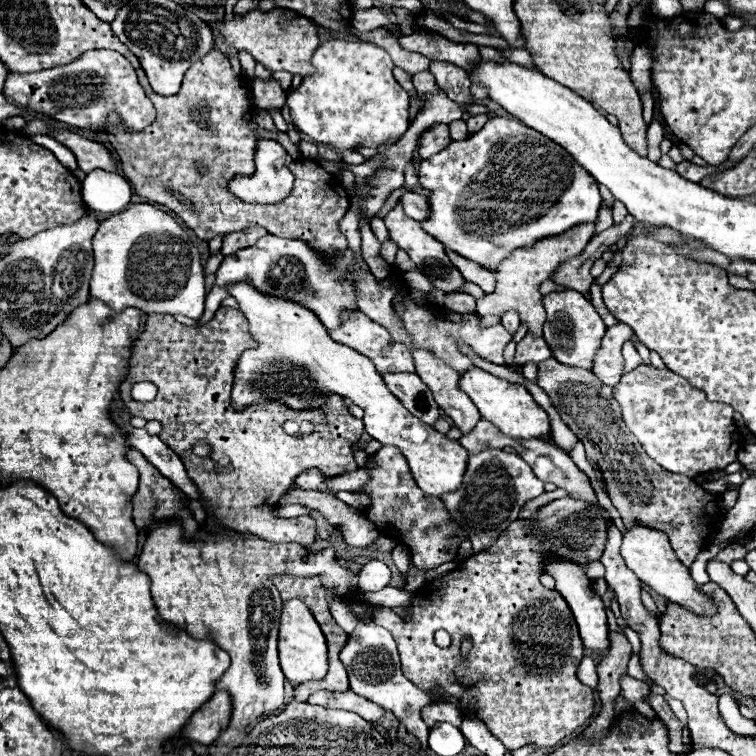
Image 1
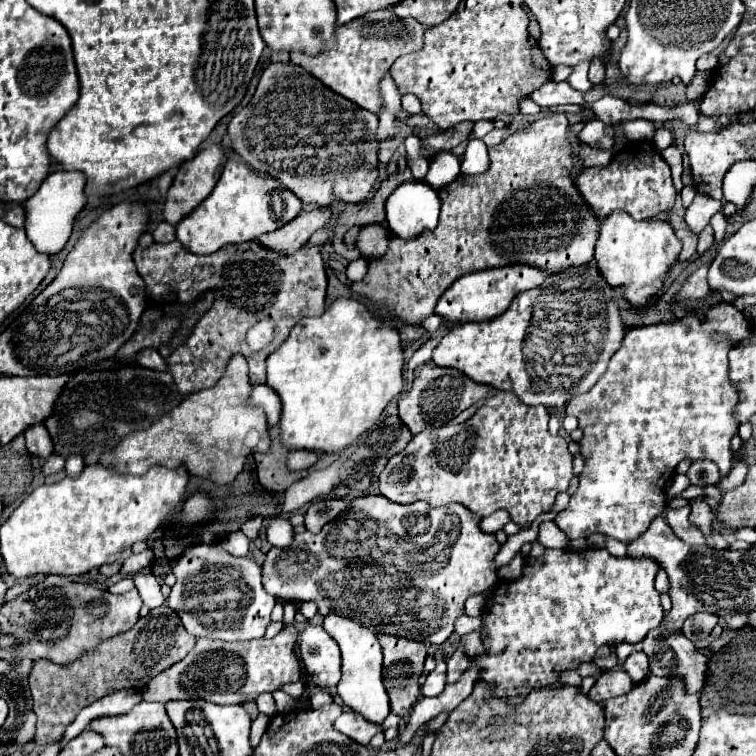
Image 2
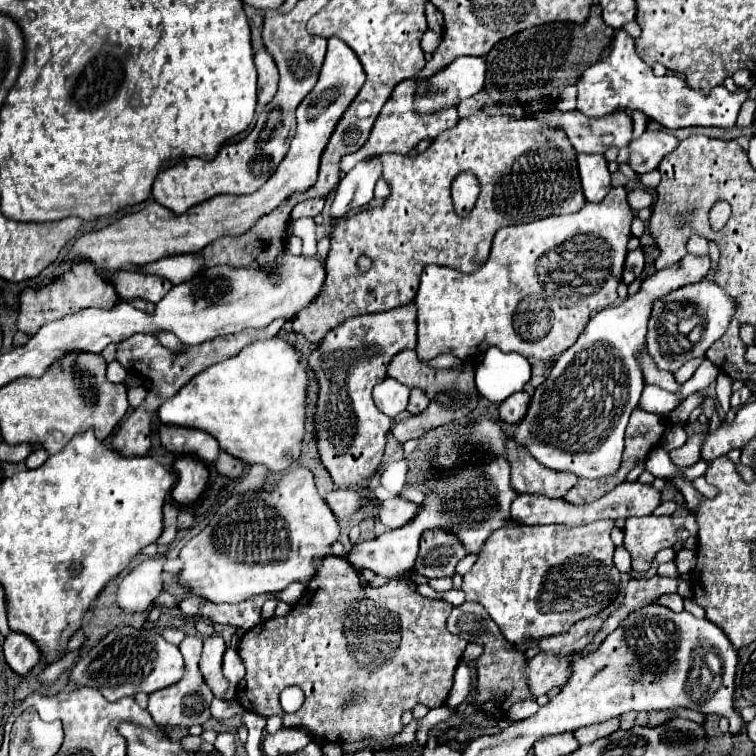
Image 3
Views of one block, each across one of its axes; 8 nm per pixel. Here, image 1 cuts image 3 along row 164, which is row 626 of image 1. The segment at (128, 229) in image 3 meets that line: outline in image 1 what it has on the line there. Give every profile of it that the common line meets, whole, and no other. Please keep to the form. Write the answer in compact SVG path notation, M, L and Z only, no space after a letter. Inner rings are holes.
M286 600L280 616L280 632L278 632L278 646L280 646L280 666L290 684L300 684L306 680L322 680L328 672L328 648L324 634L314 620L308 606L298 600Z

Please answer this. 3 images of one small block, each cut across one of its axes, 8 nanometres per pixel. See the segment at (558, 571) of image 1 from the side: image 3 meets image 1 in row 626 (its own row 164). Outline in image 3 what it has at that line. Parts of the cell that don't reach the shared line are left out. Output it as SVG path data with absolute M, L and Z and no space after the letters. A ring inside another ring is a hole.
M578 154L582 190L588 202L602 202L610 192L608 162L600 154Z

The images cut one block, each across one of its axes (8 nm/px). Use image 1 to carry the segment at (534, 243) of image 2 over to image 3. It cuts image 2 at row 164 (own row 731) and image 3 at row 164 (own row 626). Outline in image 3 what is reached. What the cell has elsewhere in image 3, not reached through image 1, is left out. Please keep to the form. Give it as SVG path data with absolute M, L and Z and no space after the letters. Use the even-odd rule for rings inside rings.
M486 112L462 118L456 128L442 132L428 150L412 156L412 168L398 170L398 180L396 184L390 184L392 194L382 208L368 208L353 217L332 220L324 288L308 308L294 316L294 332L302 334L312 344L320 344L330 330L352 316L386 312L412 302L418 290L420 274L428 264L450 266L460 272L478 270L488 260L492 238L498 228L534 222L554 214L578 212L586 204L586 198L580 186L576 156L578 154L572 154L572 144L560 128L550 128L532 118L514 120L508 114ZM464 170L476 174L480 180L478 202L466 218L456 214L450 196L452 180ZM360 256L368 256L372 260L370 270L362 272L358 268Z

